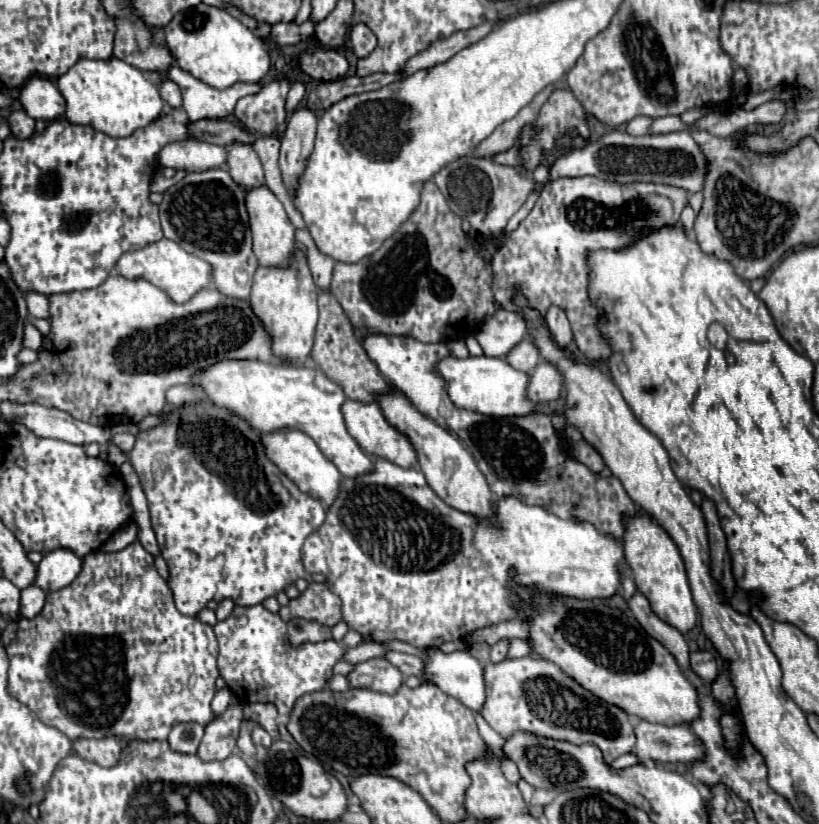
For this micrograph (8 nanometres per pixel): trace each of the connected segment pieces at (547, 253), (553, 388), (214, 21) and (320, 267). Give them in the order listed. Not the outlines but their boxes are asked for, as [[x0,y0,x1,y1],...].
[[492,177,688,361],[528,361,560,403],[164,5,270,89],[296,229,334,289]]

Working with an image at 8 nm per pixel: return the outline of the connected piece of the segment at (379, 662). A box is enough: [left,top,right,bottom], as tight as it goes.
[348,657,402,695]

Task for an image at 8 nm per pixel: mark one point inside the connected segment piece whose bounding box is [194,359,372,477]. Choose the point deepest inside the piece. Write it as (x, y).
(270, 397)

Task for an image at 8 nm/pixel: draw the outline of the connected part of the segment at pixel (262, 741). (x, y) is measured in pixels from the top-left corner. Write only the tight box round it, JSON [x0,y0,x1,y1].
[252,727,272,747]

